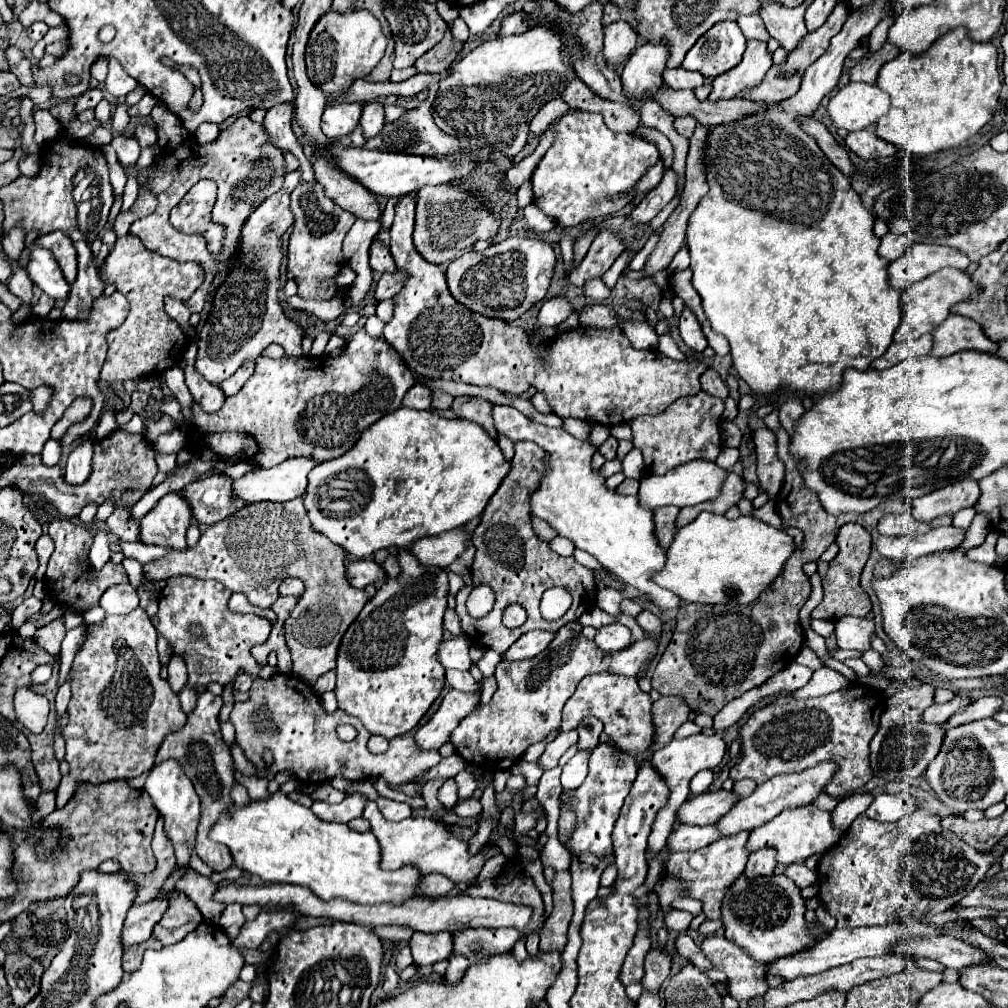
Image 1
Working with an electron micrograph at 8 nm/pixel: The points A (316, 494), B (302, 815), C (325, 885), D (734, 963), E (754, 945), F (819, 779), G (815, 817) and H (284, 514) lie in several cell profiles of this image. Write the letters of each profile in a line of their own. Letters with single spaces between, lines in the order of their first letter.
A
B C
D
E
F
G
H

